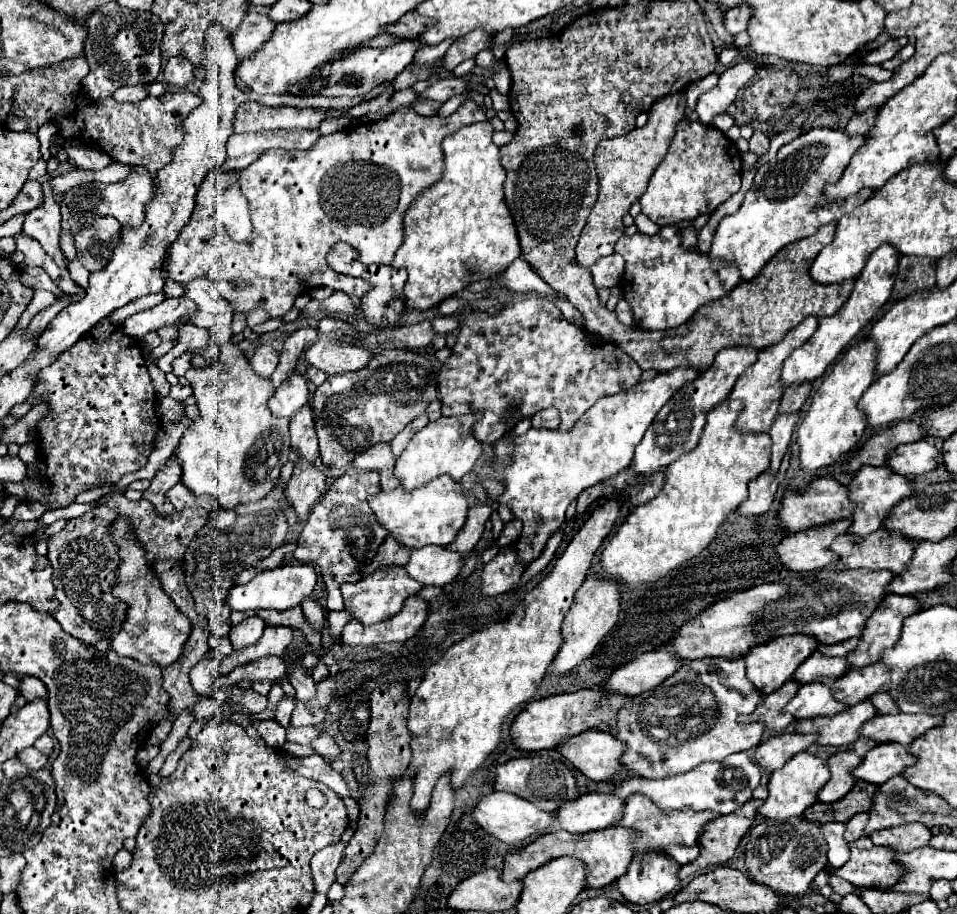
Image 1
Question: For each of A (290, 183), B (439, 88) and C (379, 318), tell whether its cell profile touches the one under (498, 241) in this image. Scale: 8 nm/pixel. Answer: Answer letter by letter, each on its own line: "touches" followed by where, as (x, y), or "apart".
A: touches (431, 184)
B: apart
C: touches (404, 283)

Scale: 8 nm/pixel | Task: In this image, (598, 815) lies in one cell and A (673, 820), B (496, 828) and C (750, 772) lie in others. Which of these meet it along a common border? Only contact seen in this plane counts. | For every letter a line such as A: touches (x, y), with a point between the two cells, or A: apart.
A: touches (622, 813)
B: touches (558, 820)
C: touches (619, 796)

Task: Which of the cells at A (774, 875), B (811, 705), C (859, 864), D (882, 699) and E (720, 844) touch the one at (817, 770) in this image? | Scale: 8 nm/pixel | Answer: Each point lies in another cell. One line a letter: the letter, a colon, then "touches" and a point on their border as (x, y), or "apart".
A: touches (784, 819)
B: apart
C: apart
D: apart
E: touches (758, 809)

